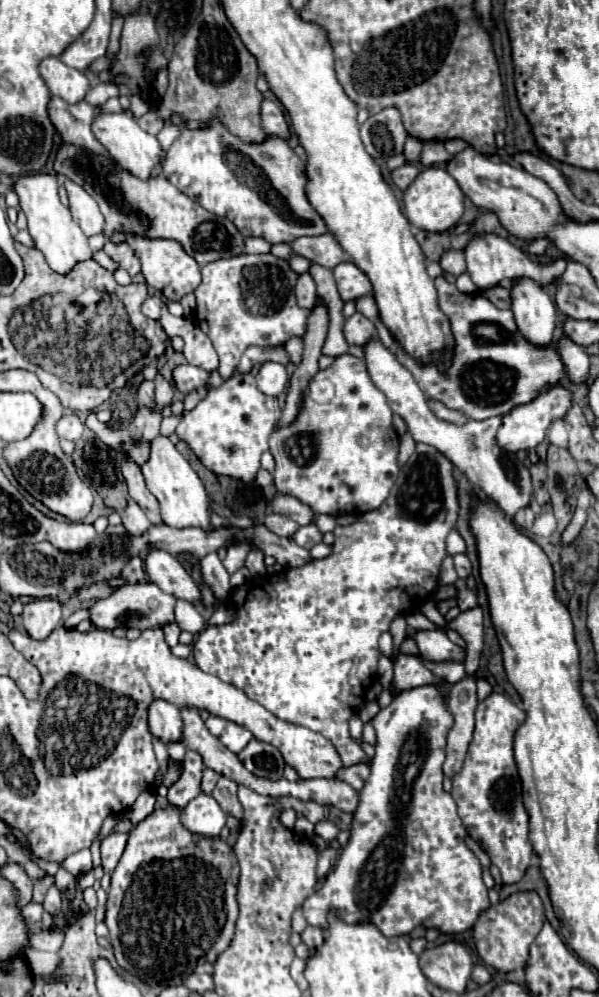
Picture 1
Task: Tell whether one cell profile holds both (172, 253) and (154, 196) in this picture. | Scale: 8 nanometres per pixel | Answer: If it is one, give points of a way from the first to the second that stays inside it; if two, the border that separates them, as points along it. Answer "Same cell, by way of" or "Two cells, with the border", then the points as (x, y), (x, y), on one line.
Two cells, with the border (109, 239), (113, 232), (121, 231), (153, 239), (176, 240), (182, 245), (188, 255), (196, 259), (201, 268)

